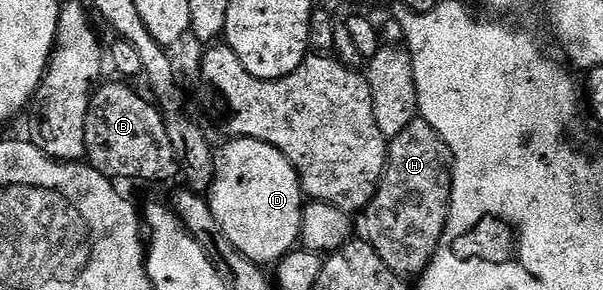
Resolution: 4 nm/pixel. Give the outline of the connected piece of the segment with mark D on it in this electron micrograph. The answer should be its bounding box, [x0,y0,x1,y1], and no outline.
[209,138,305,264]

